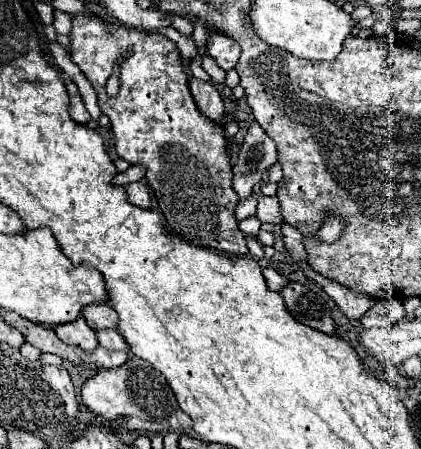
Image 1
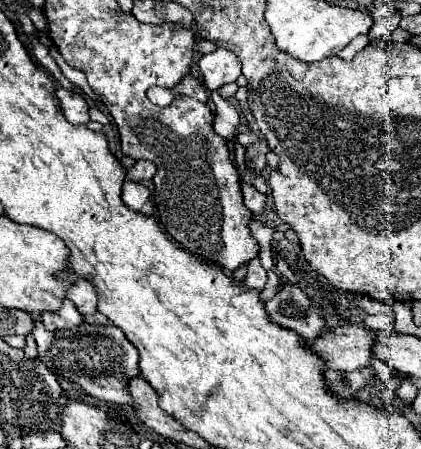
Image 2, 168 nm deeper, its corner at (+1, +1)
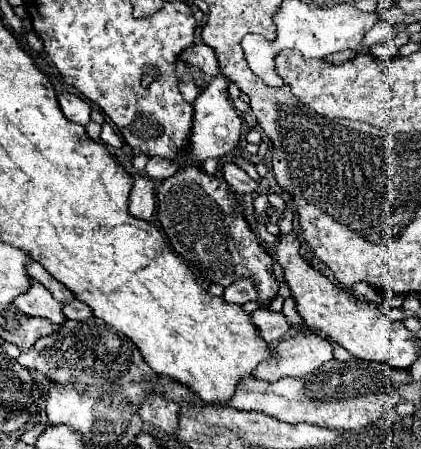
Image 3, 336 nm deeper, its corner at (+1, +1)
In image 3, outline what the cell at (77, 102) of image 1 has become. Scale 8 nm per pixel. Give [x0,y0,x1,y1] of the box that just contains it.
[58,92,90,126]

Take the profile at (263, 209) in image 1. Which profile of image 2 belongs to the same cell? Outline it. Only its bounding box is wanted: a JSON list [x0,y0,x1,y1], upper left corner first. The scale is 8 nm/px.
[240,182,266,216]

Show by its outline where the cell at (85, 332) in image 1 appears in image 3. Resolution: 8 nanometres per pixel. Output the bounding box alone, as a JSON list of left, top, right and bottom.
[14,280,66,324]

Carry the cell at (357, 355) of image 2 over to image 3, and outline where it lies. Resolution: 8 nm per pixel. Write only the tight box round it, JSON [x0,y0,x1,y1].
[254,334,334,382]

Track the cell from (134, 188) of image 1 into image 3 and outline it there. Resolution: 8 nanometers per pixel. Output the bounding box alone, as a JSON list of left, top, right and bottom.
[128,176,154,220]

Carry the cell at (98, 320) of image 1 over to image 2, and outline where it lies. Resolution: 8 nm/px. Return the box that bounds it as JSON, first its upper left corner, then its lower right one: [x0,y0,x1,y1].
[68,278,96,314]

